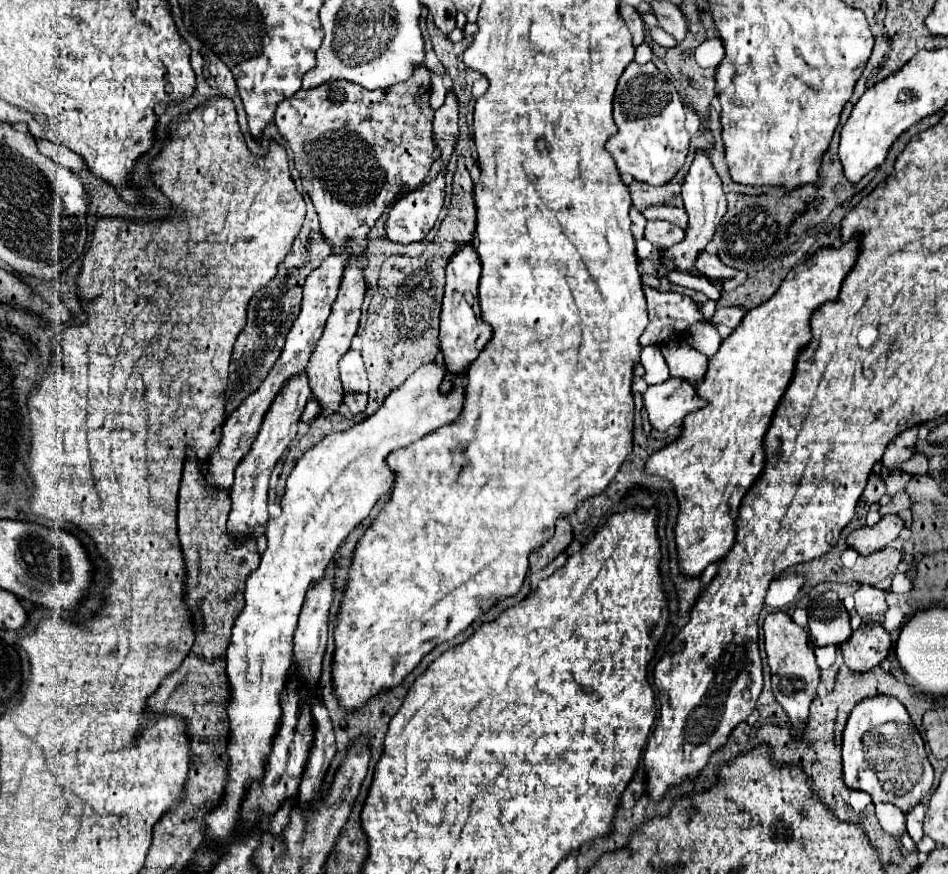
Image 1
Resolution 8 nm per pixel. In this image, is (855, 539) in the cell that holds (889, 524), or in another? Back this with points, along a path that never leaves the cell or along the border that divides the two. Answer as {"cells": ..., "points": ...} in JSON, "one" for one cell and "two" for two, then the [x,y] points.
{"cells":"one","points":[[875,536]]}

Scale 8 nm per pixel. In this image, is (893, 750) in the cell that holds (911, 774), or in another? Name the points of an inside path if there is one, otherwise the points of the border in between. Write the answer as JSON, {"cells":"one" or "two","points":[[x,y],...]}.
{"cells":"one","points":[[901,762]]}

